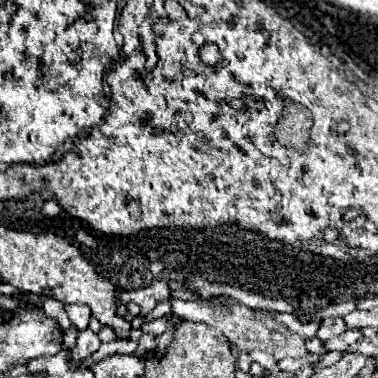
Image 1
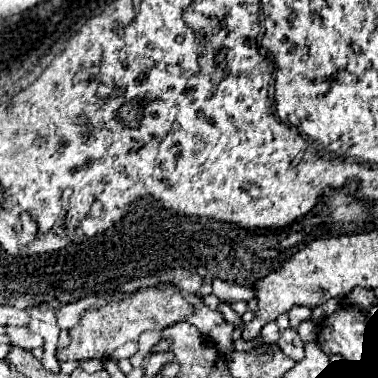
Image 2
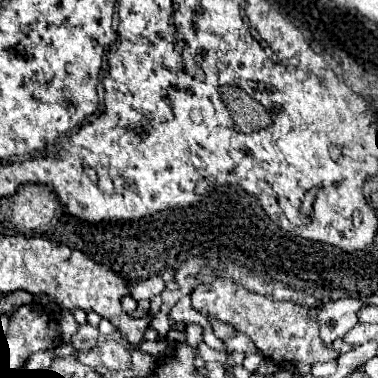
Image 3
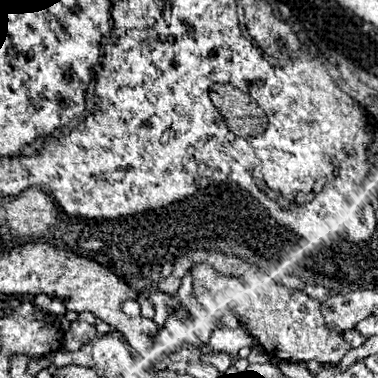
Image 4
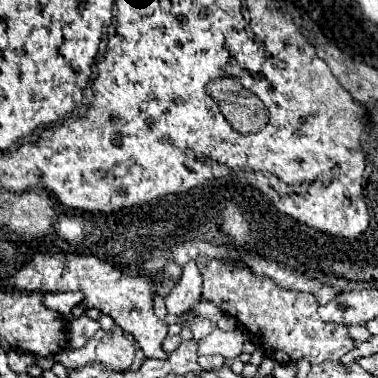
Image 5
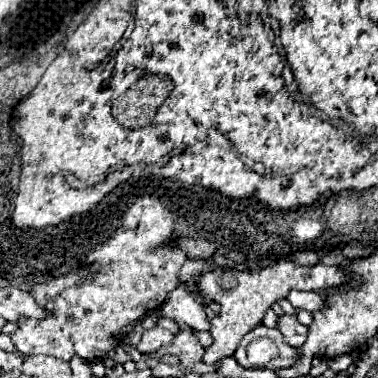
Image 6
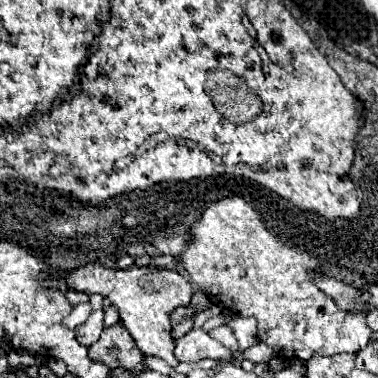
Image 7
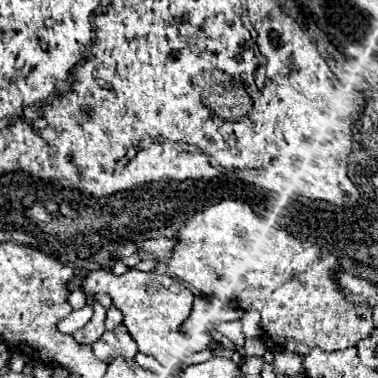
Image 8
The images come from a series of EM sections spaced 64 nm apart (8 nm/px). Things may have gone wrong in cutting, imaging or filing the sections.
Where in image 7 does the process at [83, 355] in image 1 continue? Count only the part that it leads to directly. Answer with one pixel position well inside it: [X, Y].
[90, 333]

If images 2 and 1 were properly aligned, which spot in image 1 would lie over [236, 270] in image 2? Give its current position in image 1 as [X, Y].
[141, 270]

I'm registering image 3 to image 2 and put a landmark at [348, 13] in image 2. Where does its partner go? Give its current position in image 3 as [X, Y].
[29, 13]

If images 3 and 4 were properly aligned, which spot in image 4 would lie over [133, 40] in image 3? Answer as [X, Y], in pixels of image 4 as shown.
[130, 43]

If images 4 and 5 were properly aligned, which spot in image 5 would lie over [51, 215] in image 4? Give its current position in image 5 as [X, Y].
[54, 212]

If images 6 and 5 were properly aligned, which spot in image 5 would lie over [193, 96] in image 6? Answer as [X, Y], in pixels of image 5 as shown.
[184, 96]

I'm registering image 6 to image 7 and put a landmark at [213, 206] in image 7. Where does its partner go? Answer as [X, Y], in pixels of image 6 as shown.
[164, 206]

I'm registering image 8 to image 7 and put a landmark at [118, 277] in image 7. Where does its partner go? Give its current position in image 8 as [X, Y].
[116, 281]

